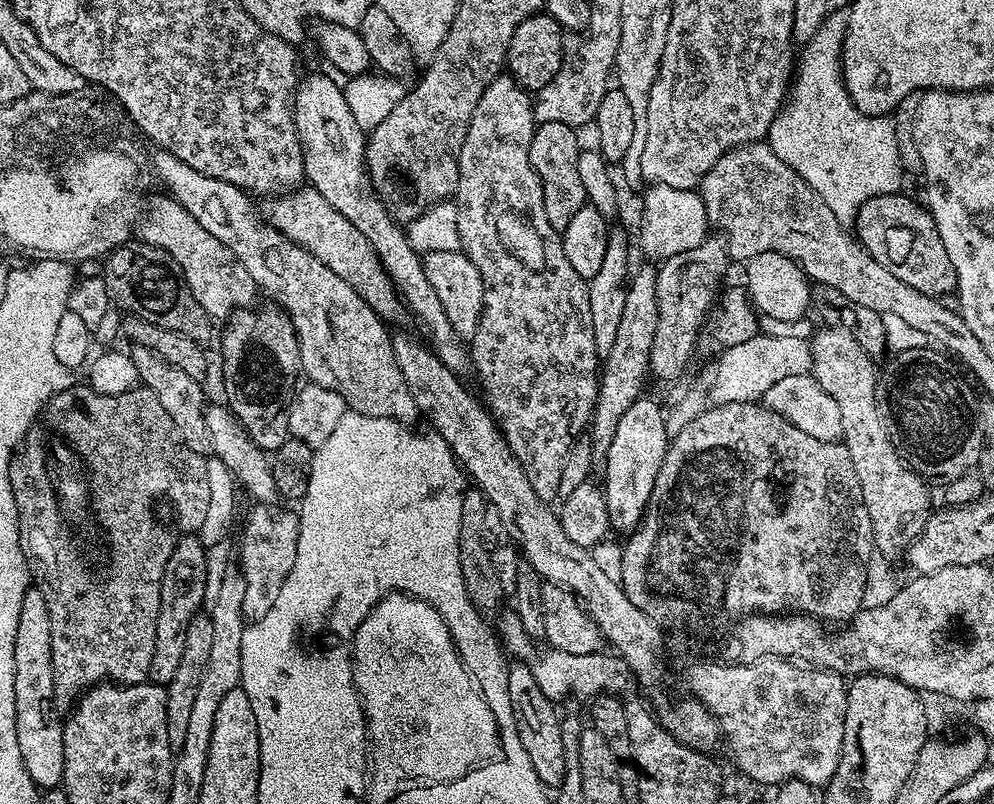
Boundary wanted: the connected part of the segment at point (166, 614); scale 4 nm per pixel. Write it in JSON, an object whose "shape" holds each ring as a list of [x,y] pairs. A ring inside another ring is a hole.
{"shape":[[[199,535],[184,536],[170,554],[166,570],[160,579],[160,609],[158,610],[158,627],[154,633],[154,658],[150,661],[148,680],[153,684],[165,686],[174,678],[174,670],[182,659],[182,650],[186,647],[186,626],[195,618],[206,604],[204,591],[208,584],[208,556]]]}

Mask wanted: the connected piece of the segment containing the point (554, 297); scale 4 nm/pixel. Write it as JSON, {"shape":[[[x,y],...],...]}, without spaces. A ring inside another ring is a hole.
{"shape":[[[501,74],[495,76],[486,86],[474,114],[470,118],[470,126],[466,130],[466,138],[462,142],[460,151],[460,177],[456,187],[454,203],[458,210],[458,234],[460,235],[460,248],[464,255],[478,266],[478,274],[484,283],[484,309],[478,322],[478,330],[470,342],[470,364],[480,375],[480,384],[484,387],[483,399],[486,408],[493,420],[498,425],[498,430],[504,435],[504,440],[510,450],[518,458],[526,478],[530,478],[530,486],[534,486],[534,494],[546,502],[552,502],[560,496],[559,483],[562,481],[562,472],[565,469],[566,456],[571,454],[572,444],[589,427],[592,411],[596,408],[596,399],[600,389],[600,369],[602,360],[596,355],[594,344],[594,327],[590,316],[590,294],[588,293],[589,281],[583,280],[566,262],[566,250],[561,233],[550,226],[550,218],[546,218],[546,206],[542,202],[542,182],[530,166],[530,142],[536,133],[537,120],[533,116],[533,97],[524,91],[524,87],[514,77]]]}

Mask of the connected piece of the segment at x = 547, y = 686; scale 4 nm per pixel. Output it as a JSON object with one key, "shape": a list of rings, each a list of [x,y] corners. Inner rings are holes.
{"shape":[[[515,611],[506,612],[499,617],[501,620],[500,628],[498,627],[498,635],[503,647],[515,659],[523,660],[530,666],[530,670],[534,670],[534,678],[538,678],[538,686],[542,686],[542,694],[546,694],[546,698],[550,698],[553,702],[561,702],[560,700],[566,699],[567,696],[577,696],[578,699],[584,700],[583,702],[588,702],[594,696],[624,694],[627,690],[630,669],[619,655],[579,656],[578,654],[566,654],[551,646],[536,648],[537,641],[523,629],[522,619],[516,615]]]}

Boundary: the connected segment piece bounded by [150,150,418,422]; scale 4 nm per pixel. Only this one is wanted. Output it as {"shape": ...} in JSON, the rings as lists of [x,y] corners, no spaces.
{"shape":[[[163,150],[151,153],[150,164],[160,175],[160,180],[169,188],[171,199],[177,200],[222,246],[230,249],[246,266],[246,274],[254,278],[257,289],[261,293],[269,292],[275,303],[283,308],[292,319],[294,330],[298,334],[300,353],[302,354],[303,375],[318,386],[326,386],[326,390],[334,390],[342,394],[345,405],[358,414],[366,414],[370,418],[390,418],[401,422],[412,422],[418,416],[414,394],[410,392],[398,366],[392,345],[392,336],[387,332],[385,321],[367,304],[360,295],[330,266],[322,266],[318,258],[314,258],[302,246],[298,246],[290,238],[286,238],[277,228],[273,228],[263,215],[252,212],[253,197],[244,189],[230,182],[222,182],[218,178],[210,178],[206,174],[198,174],[194,166],[186,166],[182,158],[174,158],[174,154]]]}

